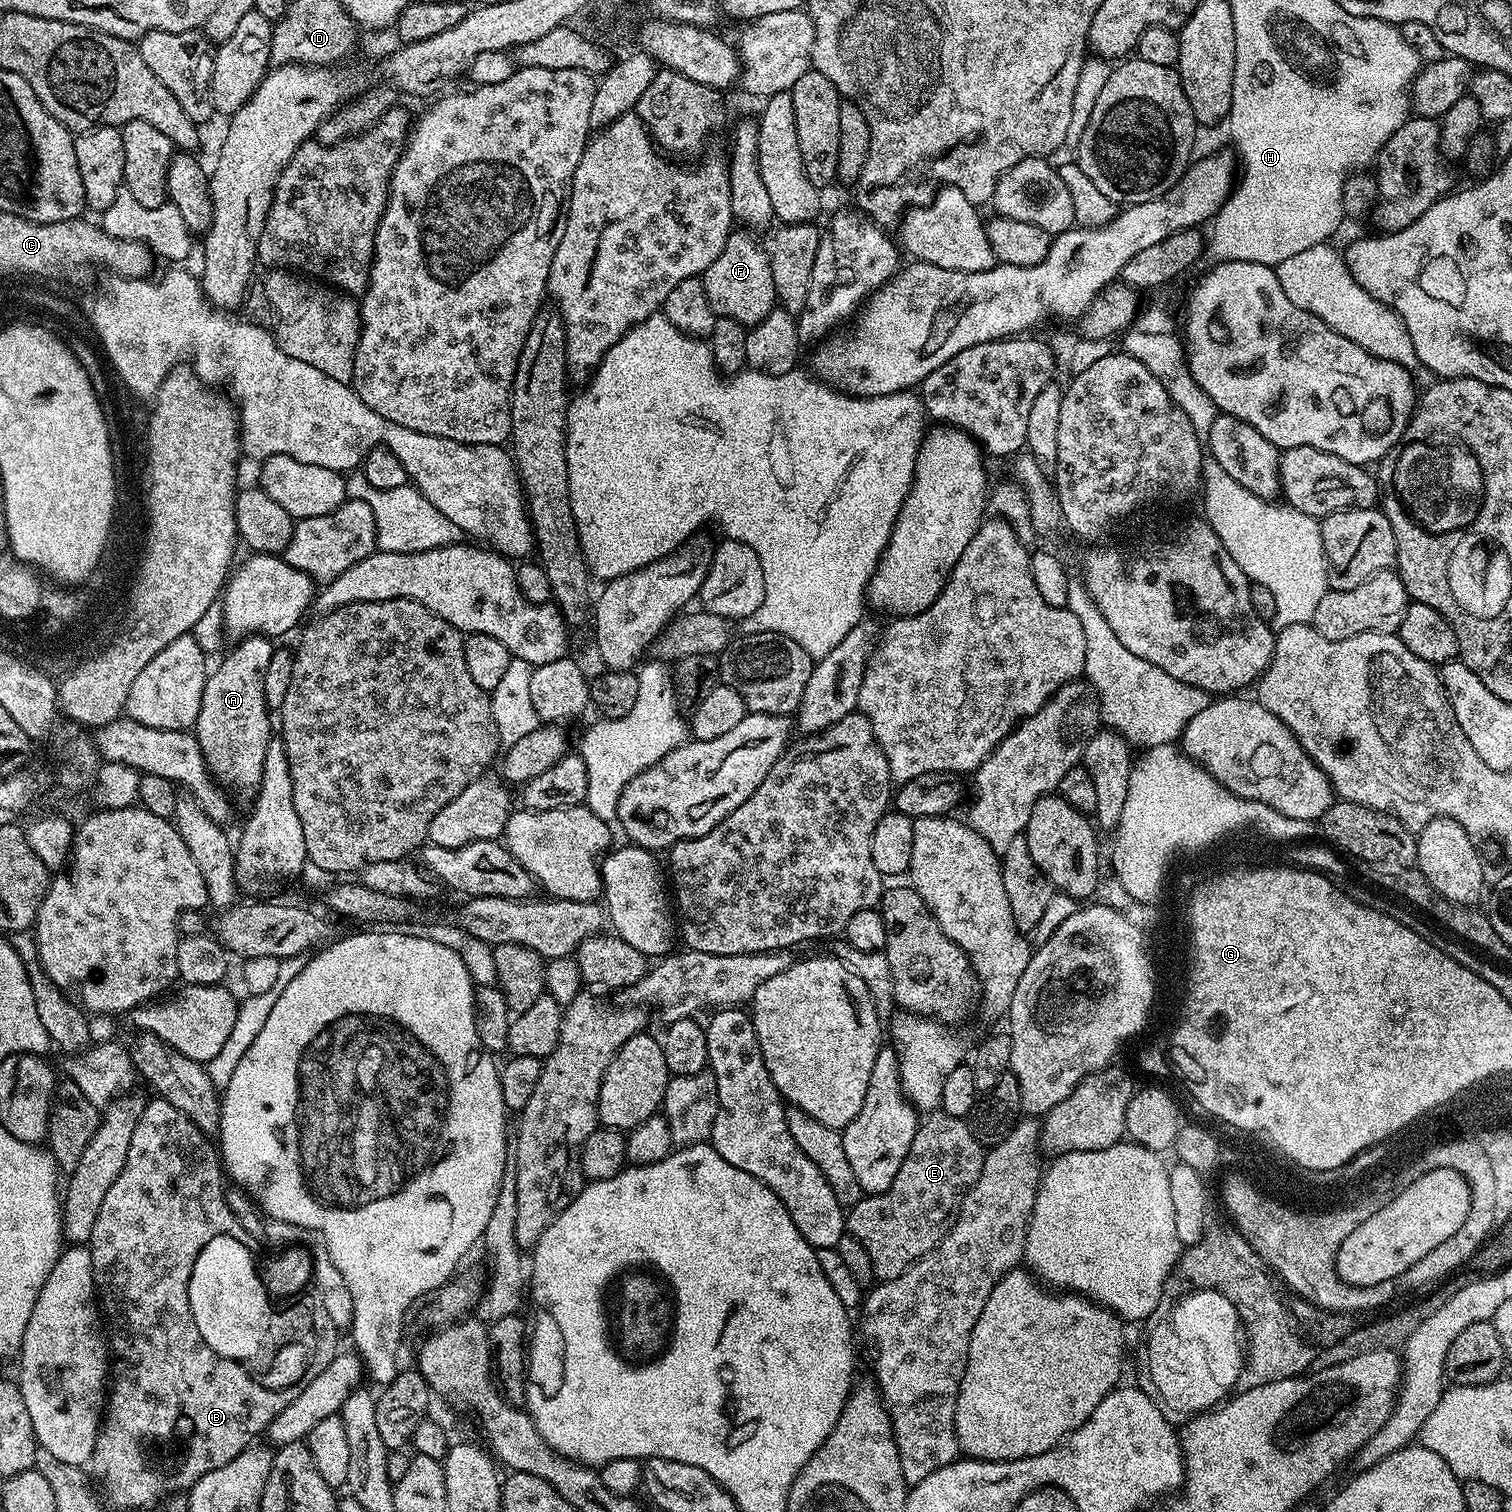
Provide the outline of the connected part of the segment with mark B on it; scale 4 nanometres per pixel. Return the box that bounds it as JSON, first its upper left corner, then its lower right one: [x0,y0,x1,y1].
[90,1098,338,1508]

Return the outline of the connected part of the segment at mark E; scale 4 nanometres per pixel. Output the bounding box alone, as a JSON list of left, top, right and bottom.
[846,1110,985,1281]

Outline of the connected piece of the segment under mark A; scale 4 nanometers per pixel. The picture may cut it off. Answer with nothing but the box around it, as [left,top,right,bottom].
[194,634,274,794]

